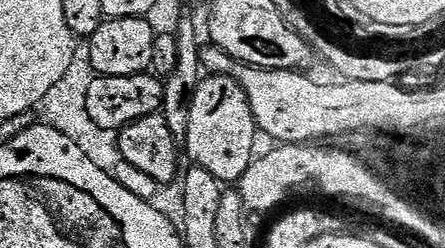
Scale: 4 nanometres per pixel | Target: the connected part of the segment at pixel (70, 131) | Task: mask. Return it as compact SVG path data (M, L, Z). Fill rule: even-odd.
M78 46L72 64L65 71L65 77L61 77L61 81L57 81L57 85L53 85L53 89L49 89L49 93L37 108L37 115L46 126L57 129L57 133L65 133L65 137L69 137L69 141L73 141L81 153L97 166L97 169L116 174L117 169L120 166L121 169L124 162L119 147L119 134L116 131L101 129L91 120L91 116L87 112L87 91L97 76L93 69L90 46Z

